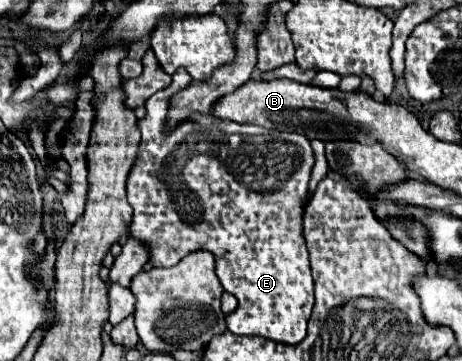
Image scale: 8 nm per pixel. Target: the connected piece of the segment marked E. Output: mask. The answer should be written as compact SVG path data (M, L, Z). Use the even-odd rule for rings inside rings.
M176 69L170 87L148 99L146 115L138 121L142 139L126 181L134 219L128 223L126 235L146 245L150 265L154 267L172 267L196 249L210 251L216 259L216 273L222 287L238 299L236 311L226 315L228 331L234 335L260 335L280 343L300 343L306 337L306 323L314 307L314 281L302 237L302 203L308 195L308 179L314 167L310 141L298 133L284 133L282 139L268 139L264 135L266 131L256 125L248 125L240 135L228 133L224 131L224 121L208 113L194 113L184 123L168 129L166 117L170 99L186 89L190 79L188 71ZM176 155L190 155L180 169L176 169Z

